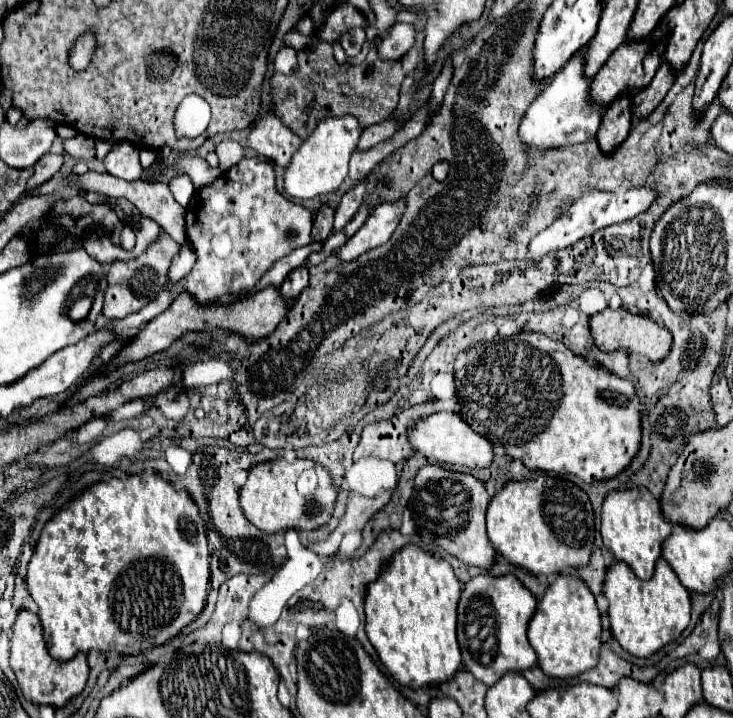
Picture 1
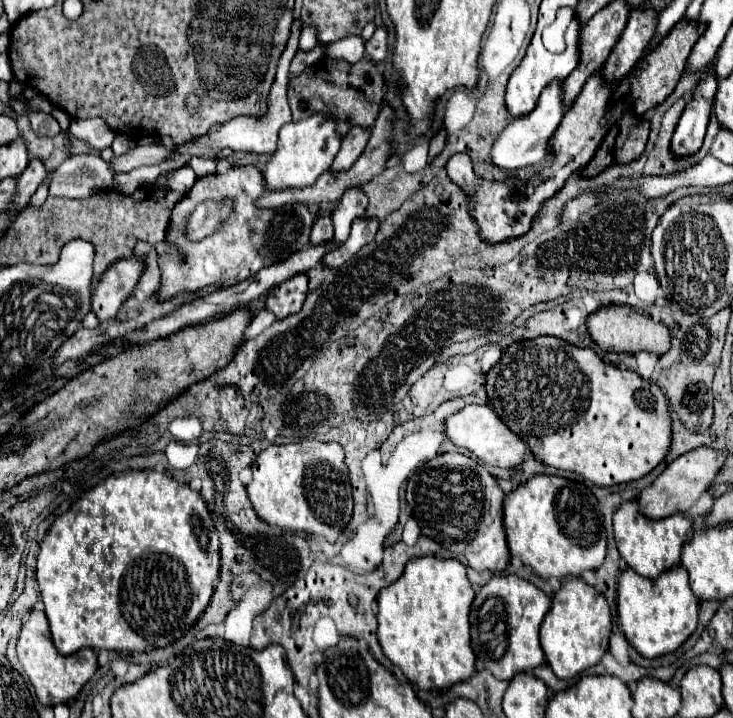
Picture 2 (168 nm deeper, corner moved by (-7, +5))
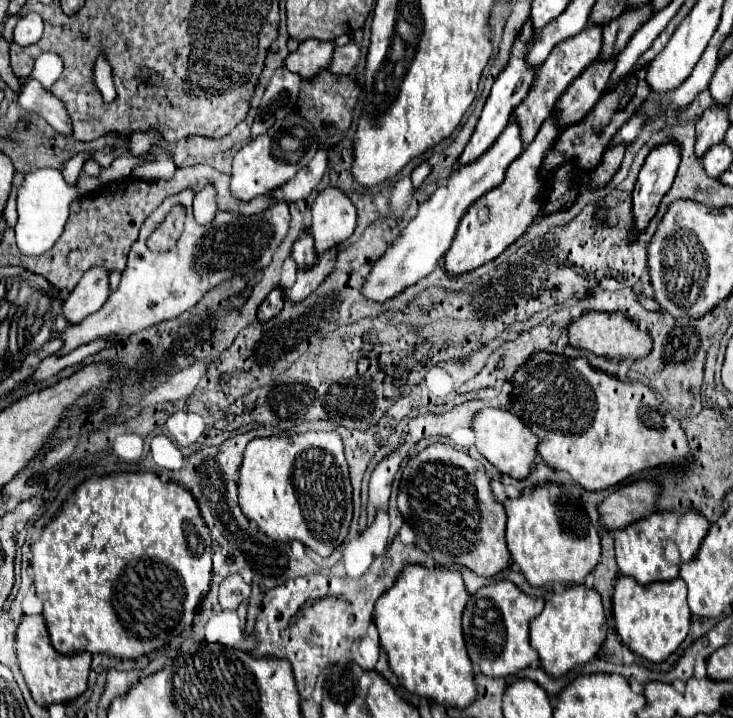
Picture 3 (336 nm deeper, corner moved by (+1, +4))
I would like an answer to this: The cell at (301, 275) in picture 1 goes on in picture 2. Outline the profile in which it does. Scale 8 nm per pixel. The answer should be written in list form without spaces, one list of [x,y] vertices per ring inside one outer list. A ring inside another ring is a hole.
[[[297,274],[273,288],[267,300],[267,308],[277,316],[277,320],[283,320],[285,316],[291,316],[301,310],[305,296],[307,296],[307,276]]]

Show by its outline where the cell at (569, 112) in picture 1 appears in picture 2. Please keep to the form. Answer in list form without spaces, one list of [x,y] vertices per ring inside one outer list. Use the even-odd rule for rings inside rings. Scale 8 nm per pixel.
[[[553,82],[551,86],[547,86],[547,90],[543,90],[543,94],[539,96],[535,110],[531,114],[527,114],[527,118],[511,120],[509,126],[497,136],[497,140],[491,148],[491,162],[495,166],[515,172],[515,170],[523,170],[529,166],[537,166],[541,160],[547,158],[549,140],[551,140],[553,132],[557,130],[557,126],[565,114],[559,90],[561,90],[561,82]]]

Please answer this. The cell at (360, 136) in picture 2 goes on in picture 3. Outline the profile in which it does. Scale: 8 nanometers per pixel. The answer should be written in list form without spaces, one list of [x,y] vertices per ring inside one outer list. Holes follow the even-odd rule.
[[[321,147],[307,167],[303,167],[289,183],[285,183],[283,187],[273,191],[277,195],[277,199],[287,201],[287,203],[307,199],[313,193],[313,189],[321,183],[325,171],[327,171],[329,153],[331,153],[331,147]]]

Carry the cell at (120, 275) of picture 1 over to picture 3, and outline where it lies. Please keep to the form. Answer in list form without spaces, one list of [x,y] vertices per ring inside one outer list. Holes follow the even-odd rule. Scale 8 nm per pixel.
[[[91,267],[83,275],[79,285],[71,291],[71,295],[63,301],[63,313],[73,325],[81,323],[81,319],[103,307],[107,295],[111,295],[109,271],[103,271],[101,267]]]

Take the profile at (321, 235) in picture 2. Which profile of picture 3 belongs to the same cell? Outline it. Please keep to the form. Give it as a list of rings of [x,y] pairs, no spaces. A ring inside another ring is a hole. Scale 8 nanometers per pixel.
[[[305,231],[293,245],[293,255],[291,255],[297,263],[299,269],[309,269],[315,261],[317,261],[317,251],[315,251],[315,245],[313,245],[313,239],[311,239],[311,233]]]

